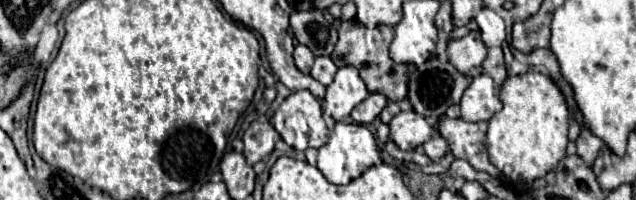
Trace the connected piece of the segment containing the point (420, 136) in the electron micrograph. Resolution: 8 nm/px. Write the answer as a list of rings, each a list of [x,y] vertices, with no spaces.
[[[412,109],[400,111],[392,121],[390,121],[390,139],[400,147],[400,149],[416,149],[418,145],[426,143],[434,129],[430,123],[414,113]]]

